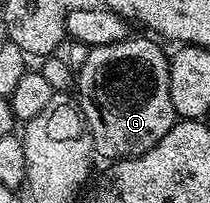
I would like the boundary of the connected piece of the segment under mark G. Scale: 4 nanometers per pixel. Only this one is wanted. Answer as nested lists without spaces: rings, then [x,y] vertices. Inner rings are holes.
[[[131,36],[116,44],[95,46],[91,49],[88,60],[84,60],[84,68],[76,71],[76,101],[94,139],[94,154],[103,154],[106,160],[134,158],[148,152],[148,148],[156,145],[174,127],[176,121],[172,108],[170,60],[167,51],[162,51],[153,37],[145,37]]]

